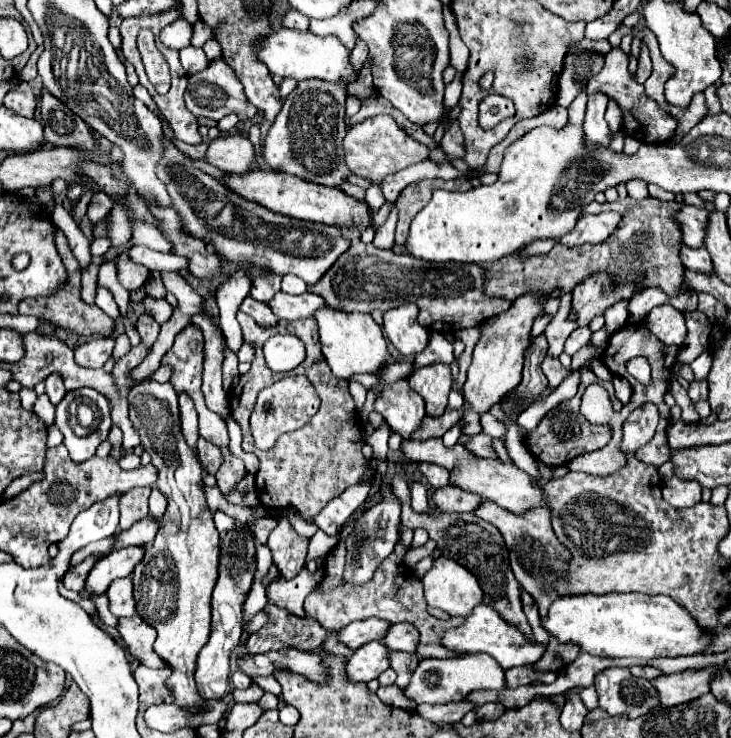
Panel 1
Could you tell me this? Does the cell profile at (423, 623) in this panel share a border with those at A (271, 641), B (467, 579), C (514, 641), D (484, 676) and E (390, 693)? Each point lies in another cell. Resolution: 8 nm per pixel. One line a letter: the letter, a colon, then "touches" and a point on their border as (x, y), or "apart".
A: touches (318, 621)
B: touches (424, 595)
C: touches (444, 632)
D: touches (438, 657)
E: apart

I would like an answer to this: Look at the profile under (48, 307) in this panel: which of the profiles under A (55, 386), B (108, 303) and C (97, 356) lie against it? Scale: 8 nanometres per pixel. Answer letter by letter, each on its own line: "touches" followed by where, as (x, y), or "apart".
A: apart
B: touches (104, 312)
C: touches (97, 335)

